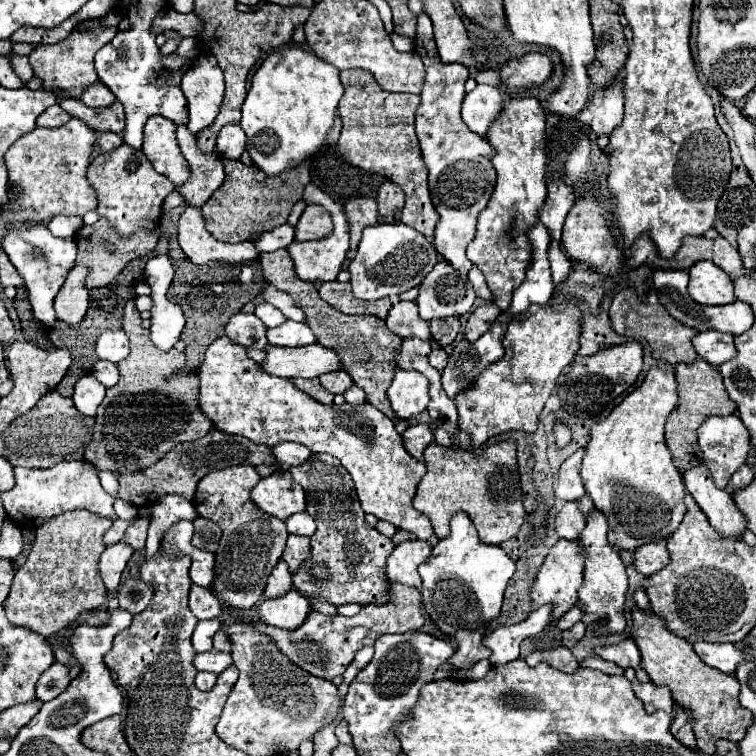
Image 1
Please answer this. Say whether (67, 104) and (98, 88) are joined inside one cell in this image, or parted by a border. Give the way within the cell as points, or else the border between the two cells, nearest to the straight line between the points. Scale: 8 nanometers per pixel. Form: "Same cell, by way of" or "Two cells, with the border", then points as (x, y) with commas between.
Two cells, with the border (81, 100), (85, 105), (87, 105), (87, 107), (92, 108), (108, 107), (113, 105), (113, 103), (116, 100)

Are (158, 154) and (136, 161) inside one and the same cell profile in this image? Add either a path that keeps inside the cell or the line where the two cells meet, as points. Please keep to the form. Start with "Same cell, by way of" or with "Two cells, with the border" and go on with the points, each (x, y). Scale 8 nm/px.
Two cells, with the border (141, 149), (149, 158), (149, 161), (151, 161), (153, 167), (161, 175), (168, 177), (173, 182), (173, 185), (177, 187)

